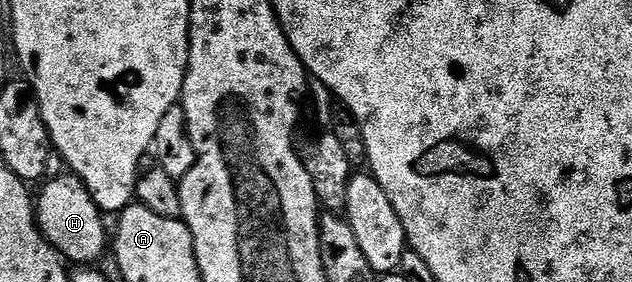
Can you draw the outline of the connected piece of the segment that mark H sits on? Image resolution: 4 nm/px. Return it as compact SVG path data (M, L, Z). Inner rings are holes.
M66 175L51 182L46 181L42 185L44 188L41 194L38 193L35 202L38 226L44 237L64 259L73 260L81 266L93 264L104 255L107 248L105 228L100 220L103 216L85 183L77 175Z

